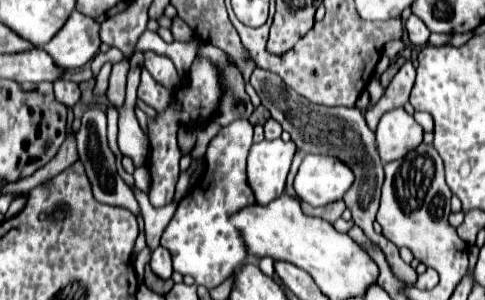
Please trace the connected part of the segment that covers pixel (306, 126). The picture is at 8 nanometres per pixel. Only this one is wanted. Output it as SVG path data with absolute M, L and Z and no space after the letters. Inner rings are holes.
M256 68L252 72L250 78L252 88L256 90L256 94L262 100L262 106L270 110L272 118L276 122L282 124L282 128L292 136L294 144L298 148L302 148L304 152L314 152L314 148L328 148L330 154L338 156L340 160L344 160L356 174L356 180L352 184L352 188L346 192L344 202L346 206L352 210L352 218L356 222L356 226L360 226L364 230L364 234L382 248L382 252L386 254L386 260L392 268L392 272L396 276L400 276L400 280L404 280L406 284L414 284L416 282L416 272L410 264L404 264L404 260L400 258L398 246L392 244L386 236L376 234L374 230L374 220L376 220L376 212L378 212L378 202L380 202L380 186L384 180L384 170L382 170L382 162L380 156L376 152L376 144L374 144L374 134L370 132L370 128L366 126L364 114L358 108L328 108L328 106L318 106L312 104L310 100L306 100L304 96L296 94L292 88L288 88L282 78L274 72Z

